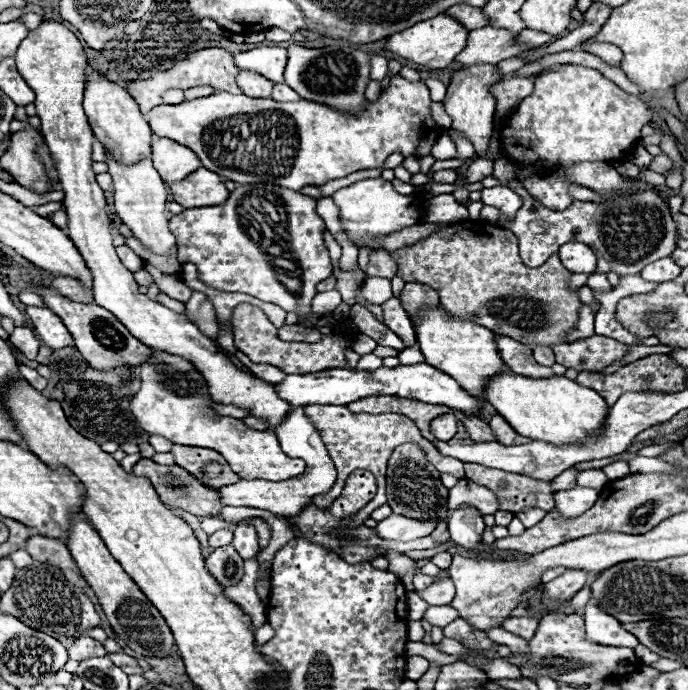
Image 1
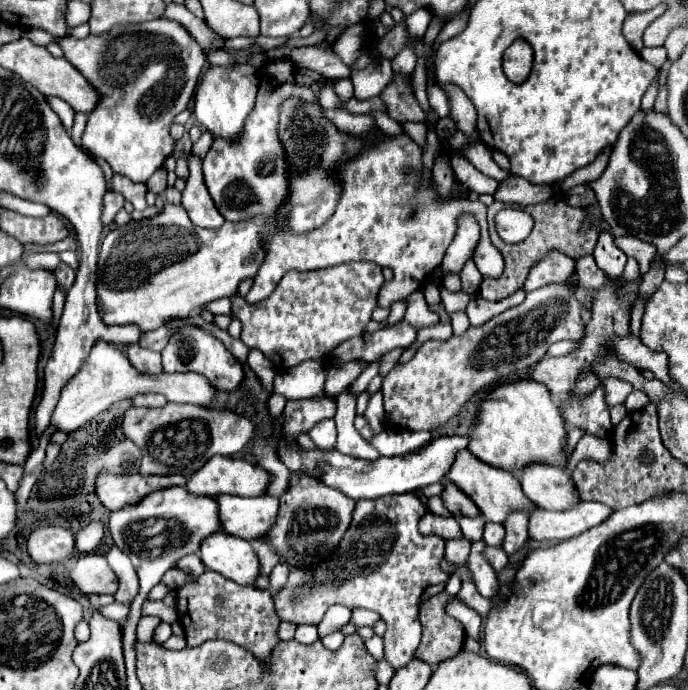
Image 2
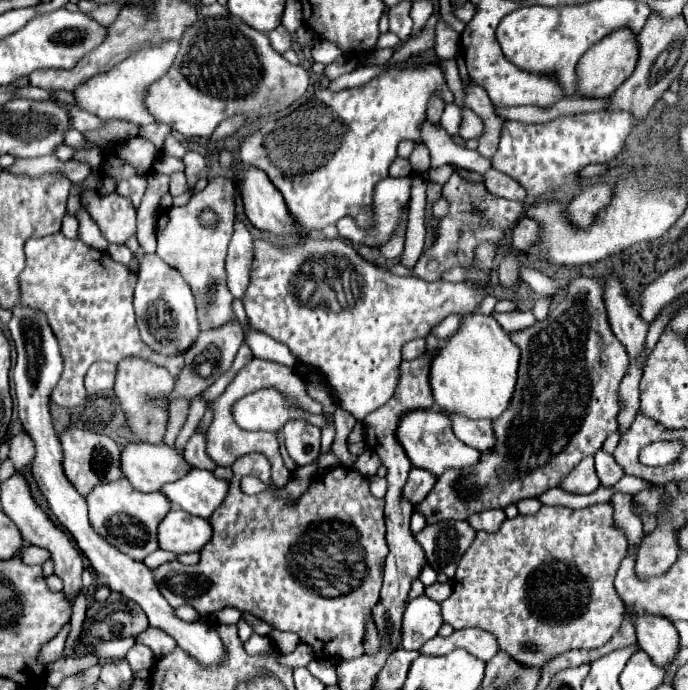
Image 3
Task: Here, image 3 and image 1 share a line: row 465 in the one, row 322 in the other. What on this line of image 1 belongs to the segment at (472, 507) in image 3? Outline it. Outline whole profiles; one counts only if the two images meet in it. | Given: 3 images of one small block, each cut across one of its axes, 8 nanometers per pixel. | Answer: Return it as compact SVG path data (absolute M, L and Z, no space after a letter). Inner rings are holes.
M462 220L462 222L456 222L456 224L448 226L448 228L442 228L442 230L434 232L432 236L424 238L422 242L418 242L418 244L414 244L414 246L406 246L406 248L400 248L400 250L392 252L392 258L396 260L396 264L398 264L398 276L402 276L404 282L422 282L422 284L432 286L432 288L440 294L440 306L442 306L444 310L448 310L448 312L454 314L456 318L464 318L464 320L476 322L476 324L480 324L480 326L486 326L486 328L492 330L494 334L510 336L510 338L518 340L518 342L522 342L522 344L534 348L534 346L556 346L558 342L562 344L564 338L566 338L566 334L568 334L568 330L574 330L574 328L576 328L578 312L580 312L580 304L582 304L582 302L580 302L578 290L570 290L570 288L568 288L570 272L560 264L558 254L552 254L550 260L548 260L546 264L538 266L538 268L528 268L528 266L522 262L520 254L518 254L518 238L516 238L510 230L504 230L504 228L498 228L498 226L490 226L490 224L486 224L486 222L482 222L482 224L478 226L478 220Z

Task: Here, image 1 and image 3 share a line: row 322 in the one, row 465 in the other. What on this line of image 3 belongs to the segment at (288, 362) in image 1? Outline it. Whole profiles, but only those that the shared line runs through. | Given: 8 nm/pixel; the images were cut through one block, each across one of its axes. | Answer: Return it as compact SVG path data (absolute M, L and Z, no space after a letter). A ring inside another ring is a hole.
M254 452L238 458L232 464L232 488L224 504L210 516L214 528L212 540L202 548L200 562L184 566L178 560L154 568L156 584L172 608L188 604L198 614L214 614L220 608L234 606L248 612L278 630L290 630L308 644L316 658L338 656L342 660L364 654L364 622L378 602L382 588L382 568L388 556L384 500L374 498L368 478L354 468L336 466L312 478L308 490L294 502L286 502L274 494L276 486L270 478L270 464L264 454ZM244 476L256 476L268 490L248 496L240 490Z

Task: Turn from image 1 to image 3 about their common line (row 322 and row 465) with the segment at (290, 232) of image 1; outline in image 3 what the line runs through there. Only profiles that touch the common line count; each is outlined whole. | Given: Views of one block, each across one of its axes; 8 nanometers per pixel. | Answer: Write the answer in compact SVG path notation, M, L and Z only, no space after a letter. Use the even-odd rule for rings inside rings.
M292 420L282 428L284 442L290 458L298 464L312 464L320 452L320 428L308 424L306 420Z

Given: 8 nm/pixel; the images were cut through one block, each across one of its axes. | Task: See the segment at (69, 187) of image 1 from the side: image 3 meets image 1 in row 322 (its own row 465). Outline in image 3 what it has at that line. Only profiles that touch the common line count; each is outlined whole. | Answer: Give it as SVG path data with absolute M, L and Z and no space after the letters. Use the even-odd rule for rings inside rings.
M138 442L122 450L122 472L140 492L156 492L190 470L192 466L184 460L184 454L166 444Z

